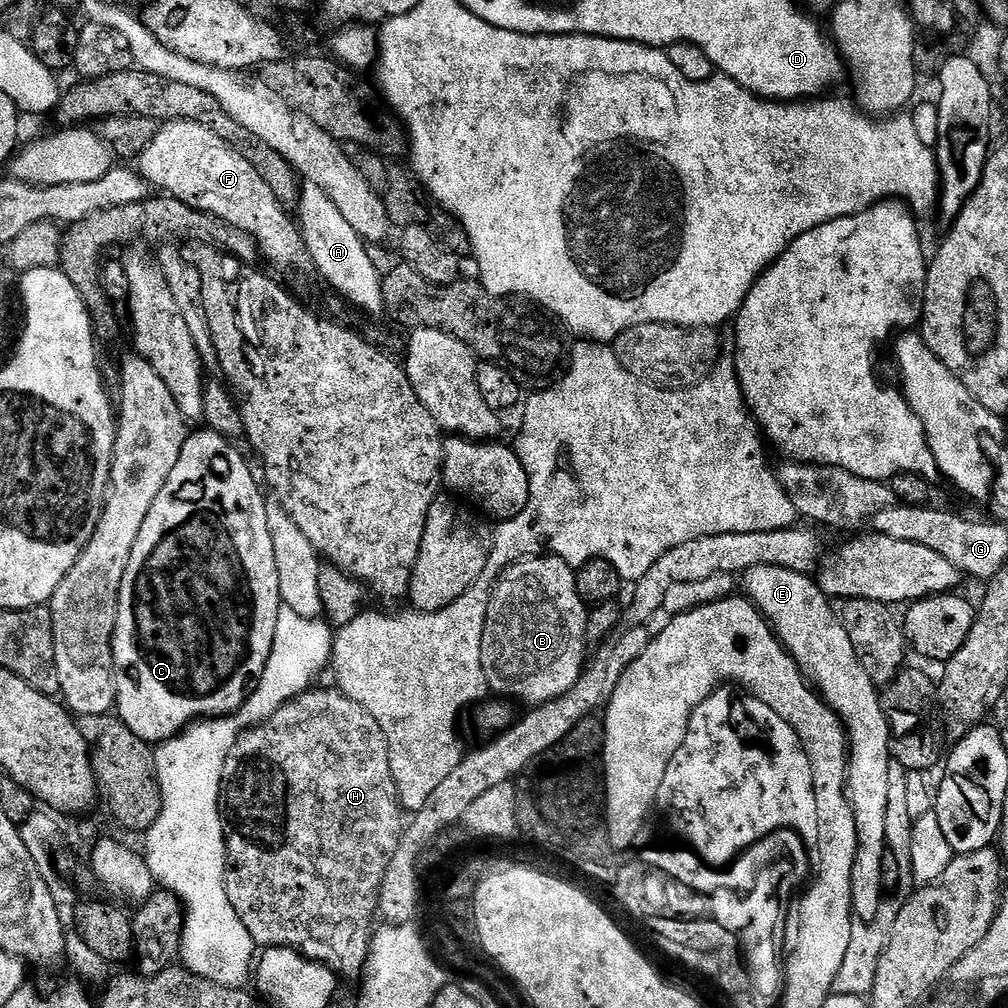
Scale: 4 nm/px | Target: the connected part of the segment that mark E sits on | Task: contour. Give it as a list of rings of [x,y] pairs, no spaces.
[[[754,567],[745,573],[746,596],[751,600],[765,620],[772,625],[788,655],[795,660],[804,679],[820,693],[832,711],[835,712],[848,737],[848,778],[846,791],[848,804],[852,807],[854,822],[858,830],[858,850],[854,858],[854,870],[850,874],[850,890],[852,891],[852,911],[855,919],[860,922],[872,922],[880,912],[880,899],[886,896],[882,886],[882,854],[886,850],[886,797],[890,782],[888,769],[890,767],[890,729],[888,719],[880,705],[881,693],[878,686],[866,674],[858,654],[854,650],[854,642],[850,642],[850,634],[842,630],[842,622],[838,622],[836,612],[832,609],[832,600],[825,596],[819,584],[807,573],[786,570],[785,567]]]

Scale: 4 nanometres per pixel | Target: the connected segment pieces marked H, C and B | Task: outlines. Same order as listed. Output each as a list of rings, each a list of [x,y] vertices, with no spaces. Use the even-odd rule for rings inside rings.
[[[316,686],[309,691],[301,692],[289,704],[281,706],[278,714],[274,714],[267,722],[249,727],[247,731],[236,739],[222,770],[222,778],[220,779],[220,811],[224,818],[224,838],[228,846],[228,871],[224,882],[226,894],[230,900],[230,906],[234,906],[234,910],[238,914],[242,926],[250,934],[253,945],[259,946],[261,949],[292,948],[293,951],[300,953],[307,960],[314,960],[318,964],[325,964],[331,972],[336,973],[337,977],[344,979],[345,976],[348,980],[359,981],[363,977],[364,964],[368,960],[368,947],[372,945],[372,937],[374,935],[372,919],[377,919],[378,916],[378,897],[380,895],[380,887],[382,886],[382,878],[386,878],[386,870],[390,866],[390,858],[394,858],[394,850],[398,850],[398,842],[406,827],[406,813],[400,807],[400,795],[396,789],[394,774],[390,770],[390,750],[386,742],[386,734],[382,734],[382,726],[378,726],[378,722],[374,722],[374,718],[370,718],[367,710],[362,706],[358,706],[358,702],[354,702],[349,696],[344,695],[343,692],[337,690],[335,687],[319,688],[319,686]]]
[[[193,431],[184,441],[182,454],[174,470],[170,470],[170,478],[166,478],[158,498],[154,498],[150,514],[146,514],[146,522],[142,522],[142,530],[138,530],[138,542],[134,542],[134,550],[130,554],[130,562],[126,566],[126,574],[122,578],[118,594],[118,618],[112,639],[112,671],[116,689],[114,712],[138,739],[149,746],[159,746],[164,741],[180,735],[189,724],[195,724],[205,718],[231,716],[240,711],[254,681],[264,672],[266,662],[270,658],[270,650],[274,646],[274,630],[282,611],[278,572],[274,560],[274,542],[270,526],[267,525],[265,493],[258,480],[256,485],[243,454],[236,449],[237,445],[214,431],[203,431]]]
[[[545,554],[530,556],[508,565],[492,586],[484,619],[482,670],[489,693],[493,697],[507,698],[509,701],[521,700],[528,704],[524,706],[539,706],[566,694],[566,690],[578,682],[586,667],[584,639],[588,614],[589,609],[578,594],[576,572],[565,560]]]

